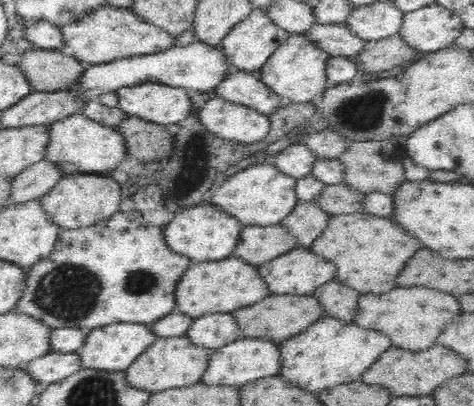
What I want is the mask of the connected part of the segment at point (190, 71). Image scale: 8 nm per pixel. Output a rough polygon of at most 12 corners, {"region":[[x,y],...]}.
{"region":[[202,40],[88,65],[87,98],[144,83],[215,94],[237,70]]}

